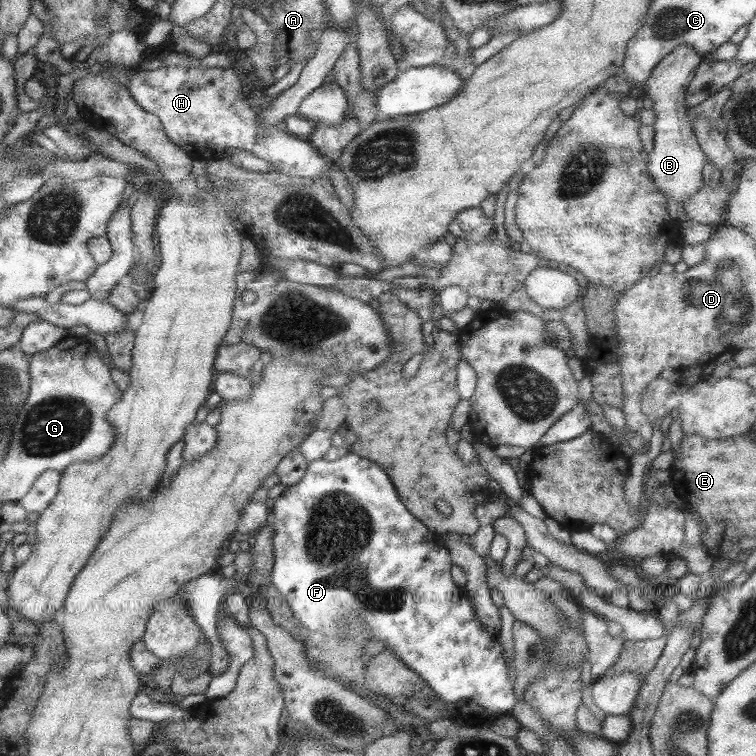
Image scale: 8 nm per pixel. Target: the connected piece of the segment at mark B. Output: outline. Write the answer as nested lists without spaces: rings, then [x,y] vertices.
[[[675,46],[656,64],[642,85],[645,97],[651,100],[650,110],[655,114],[654,123],[651,125],[654,131],[653,145],[647,156],[646,171],[664,197],[671,197],[681,206],[703,182],[701,169],[705,164],[704,154],[694,138],[692,126],[685,113],[689,108],[685,103],[686,87],[702,58],[703,56],[693,52],[689,46]]]

